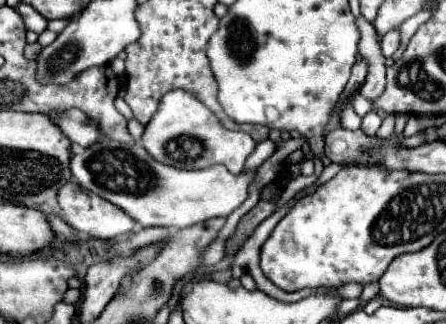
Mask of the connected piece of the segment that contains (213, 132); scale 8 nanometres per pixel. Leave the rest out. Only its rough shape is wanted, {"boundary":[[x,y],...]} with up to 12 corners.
{"boundary":[[184,89],[140,143],[170,167],[242,173],[256,147]]}

